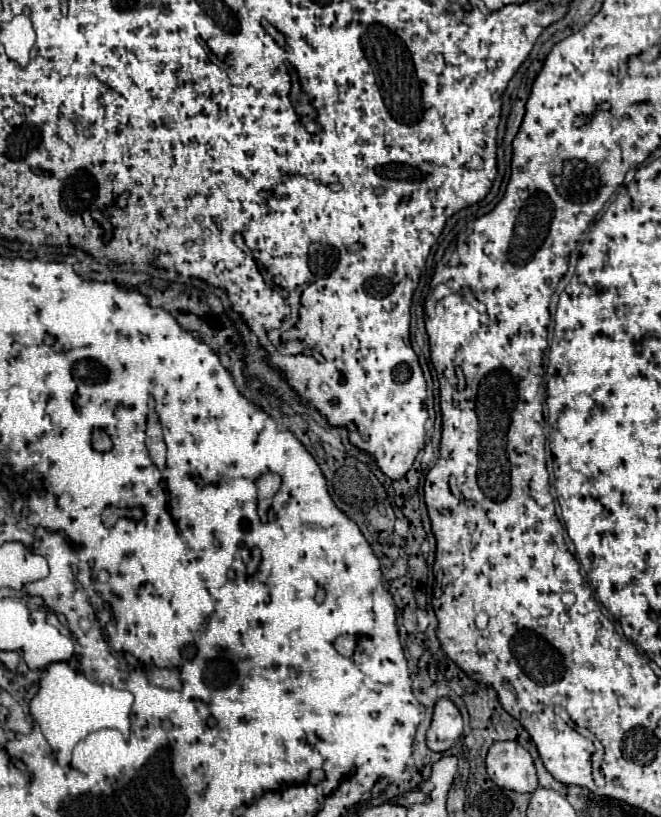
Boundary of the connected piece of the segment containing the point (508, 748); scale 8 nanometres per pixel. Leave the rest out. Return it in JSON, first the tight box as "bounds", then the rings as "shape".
{"bounds":[486,742,538,792],"shape":[[[496,742],[486,756],[490,780],[506,790],[534,792],[538,788],[530,754],[518,742]]]}

